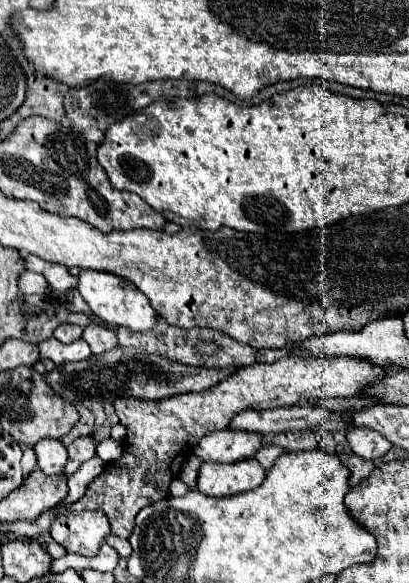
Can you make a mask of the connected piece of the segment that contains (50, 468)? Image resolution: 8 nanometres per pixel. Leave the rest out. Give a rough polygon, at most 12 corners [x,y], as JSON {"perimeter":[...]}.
{"perimeter":[[45,438],[33,448],[47,476],[59,476],[67,450],[59,440]]}

